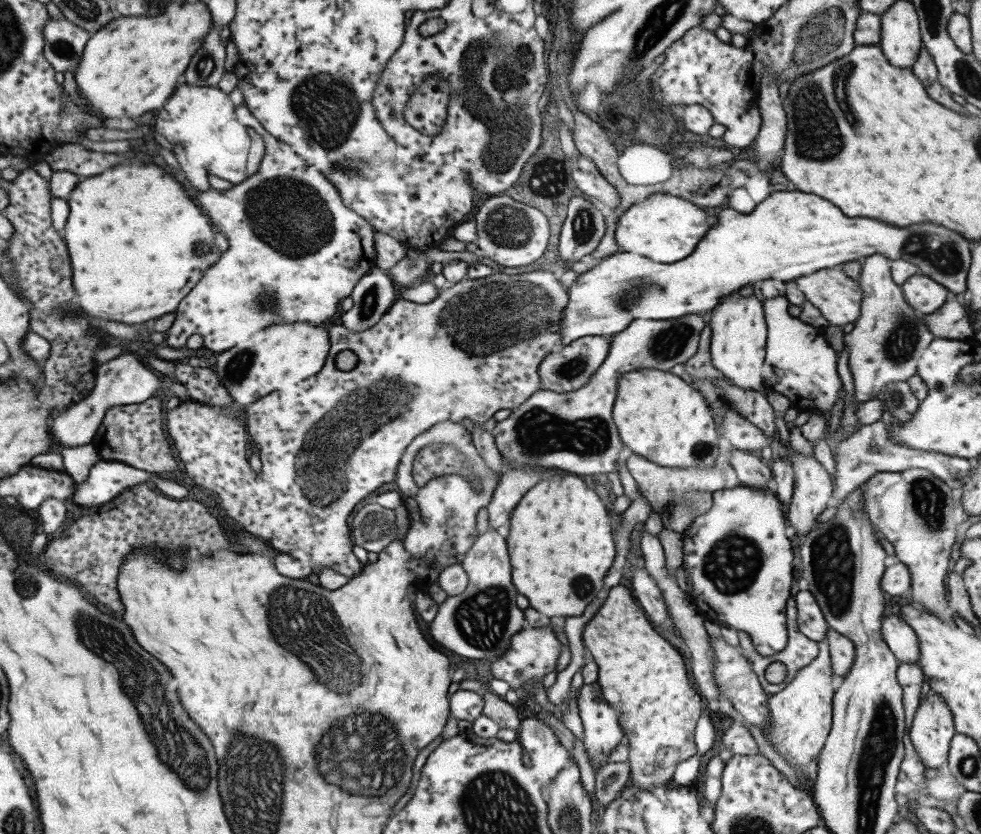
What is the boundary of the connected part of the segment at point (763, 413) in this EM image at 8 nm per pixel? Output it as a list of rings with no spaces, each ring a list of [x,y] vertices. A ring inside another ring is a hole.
[[[716,379],[715,382],[723,390],[727,402],[731,402],[740,416],[762,430],[766,437],[776,434],[775,411],[768,403],[766,395],[756,390],[742,390],[730,383],[723,383],[722,379]]]

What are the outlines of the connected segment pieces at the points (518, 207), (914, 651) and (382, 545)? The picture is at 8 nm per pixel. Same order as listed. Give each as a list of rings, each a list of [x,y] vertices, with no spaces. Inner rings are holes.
[[[503,194],[494,195],[476,211],[476,246],[486,258],[508,268],[536,263],[546,252],[550,240],[549,221],[543,212]]]
[[[899,615],[883,618],[881,626],[882,639],[899,663],[918,664],[918,637]]]
[[[378,503],[366,504],[354,515],[354,542],[367,552],[382,552],[397,538],[396,513]]]

